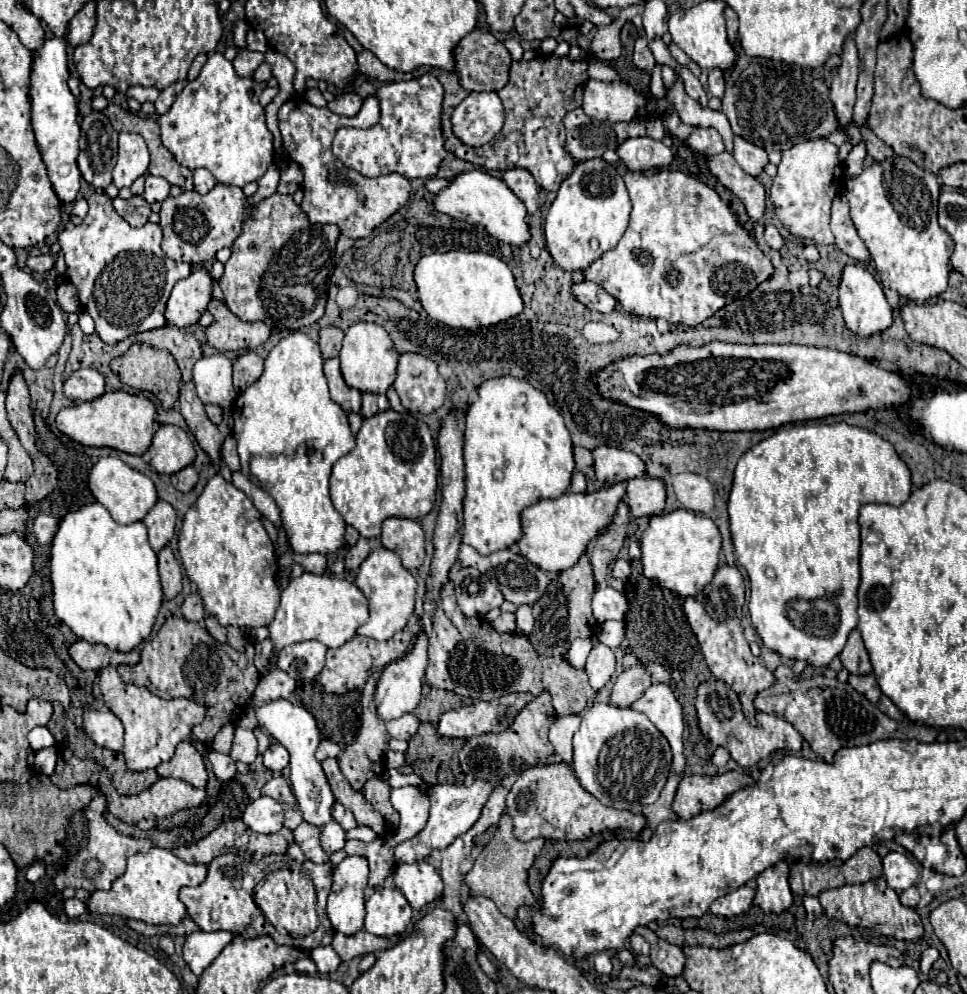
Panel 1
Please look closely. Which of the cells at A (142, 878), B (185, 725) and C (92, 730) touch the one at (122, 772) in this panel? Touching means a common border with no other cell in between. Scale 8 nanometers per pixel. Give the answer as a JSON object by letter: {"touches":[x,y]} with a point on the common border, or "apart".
{"A":"apart","B":{"touches":[134,769]},"C":{"touches":[113,750]}}

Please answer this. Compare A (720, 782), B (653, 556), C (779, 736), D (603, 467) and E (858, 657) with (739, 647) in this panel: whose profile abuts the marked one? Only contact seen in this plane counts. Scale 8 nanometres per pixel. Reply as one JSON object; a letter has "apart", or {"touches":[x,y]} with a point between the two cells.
{"A":"apart","B":{"touches":[704,585]},"C":{"touches":[739,701]},"D":"apart","E":"apart"}

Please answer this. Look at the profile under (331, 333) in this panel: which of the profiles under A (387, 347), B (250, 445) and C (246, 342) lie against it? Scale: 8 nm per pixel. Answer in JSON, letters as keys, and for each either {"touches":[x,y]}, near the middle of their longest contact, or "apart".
{"A":{"touches":[341,343]},"B":{"touches":[319,349]},"C":"apart"}

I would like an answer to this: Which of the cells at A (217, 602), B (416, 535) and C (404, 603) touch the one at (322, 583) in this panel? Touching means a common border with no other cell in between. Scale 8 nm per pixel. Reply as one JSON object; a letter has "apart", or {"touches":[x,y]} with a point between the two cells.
{"A":{"touches":[275,610]},"B":"apart","C":{"touches":[367,605]}}

